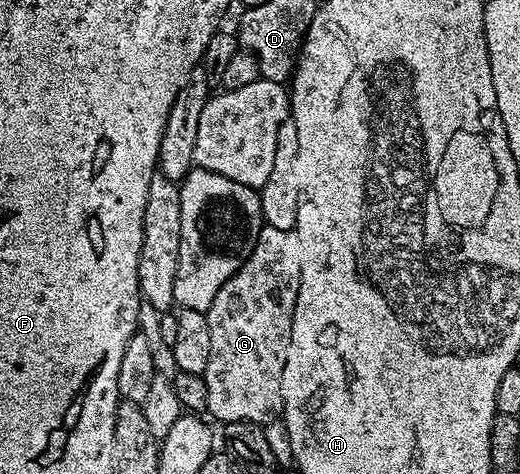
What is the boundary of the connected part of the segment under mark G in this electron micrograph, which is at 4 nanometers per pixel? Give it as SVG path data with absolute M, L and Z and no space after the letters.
M264 226L259 230L259 240L244 261L241 269L213 297L213 305L205 312L209 325L209 365L202 377L207 390L206 414L219 419L220 424L249 421L262 424L280 410L281 373L285 373L285 357L289 357L289 341L293 329L293 309L301 285L301 245L297 233Z

